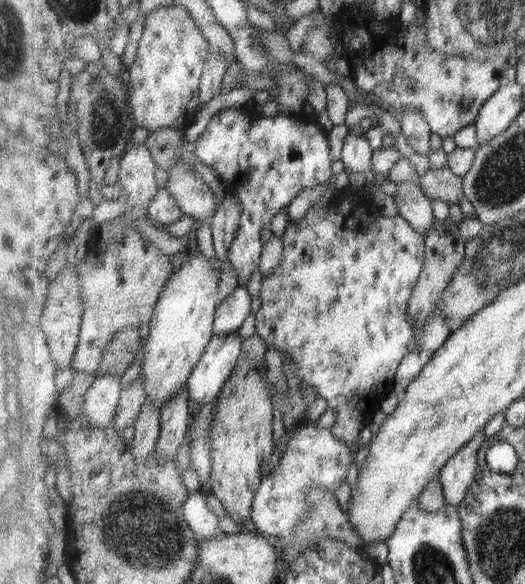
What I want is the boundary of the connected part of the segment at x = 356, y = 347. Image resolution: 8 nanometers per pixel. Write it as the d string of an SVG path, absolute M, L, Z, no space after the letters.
M342 190L338 198L333 202L332 211L322 211L318 207L309 208L306 215L298 222L290 223L284 231L282 262L275 268L273 275L262 278L262 288L260 291L261 307L256 313L257 334L259 334L268 345L272 345L281 353L286 362L293 364L297 368L301 378L301 385L315 387L321 398L327 401L328 408L337 413L335 424L331 427L335 437L338 437L345 445L354 445L359 440L363 423L367 415L380 409L380 401L389 392L393 392L395 378L398 367L402 364L405 355L417 350L417 342L414 336L413 324L409 320L408 303L411 294L414 292L423 266L426 260L426 239L419 230L416 230L404 217L397 214L395 217L385 217L380 212L374 200L367 201L359 195L349 195L346 190Z

